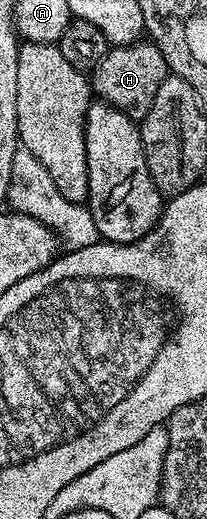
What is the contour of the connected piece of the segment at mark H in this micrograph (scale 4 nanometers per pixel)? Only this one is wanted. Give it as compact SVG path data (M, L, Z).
M140 40L134 46L108 49L105 60L101 60L101 64L95 67L89 81L100 99L116 106L130 118L141 120L147 115L149 108L153 108L153 96L157 96L157 88L161 88L168 73L165 56L161 56L155 43Z

